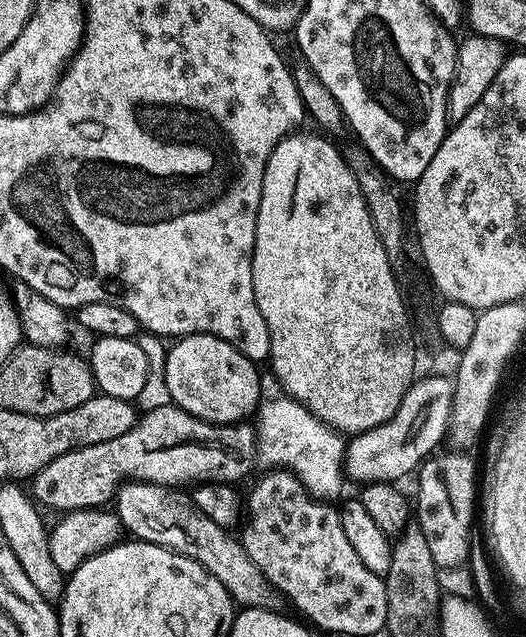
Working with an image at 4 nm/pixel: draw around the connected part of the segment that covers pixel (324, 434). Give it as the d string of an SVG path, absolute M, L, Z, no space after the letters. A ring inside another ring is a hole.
M288 396L280 397L266 397L259 407L259 417L255 422L256 461L260 465L262 462L267 466L265 468L289 471L314 498L336 503L343 483L346 439L326 422L316 418L302 402Z

